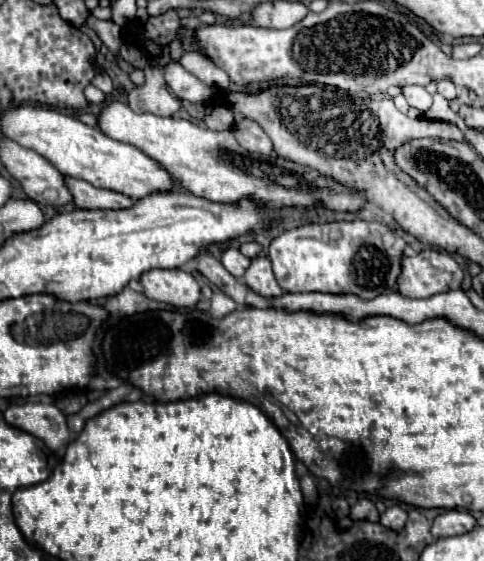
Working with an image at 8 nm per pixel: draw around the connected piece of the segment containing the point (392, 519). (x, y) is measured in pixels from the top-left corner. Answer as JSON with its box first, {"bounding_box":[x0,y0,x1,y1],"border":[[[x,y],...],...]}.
{"bounding_box":[381,505,407,531],"border":[[[397,505],[389,507],[389,509],[381,515],[381,525],[389,527],[389,529],[395,529],[395,531],[403,529],[403,527],[405,527],[405,521],[407,521],[407,513],[405,513],[401,507],[397,507]]]}

